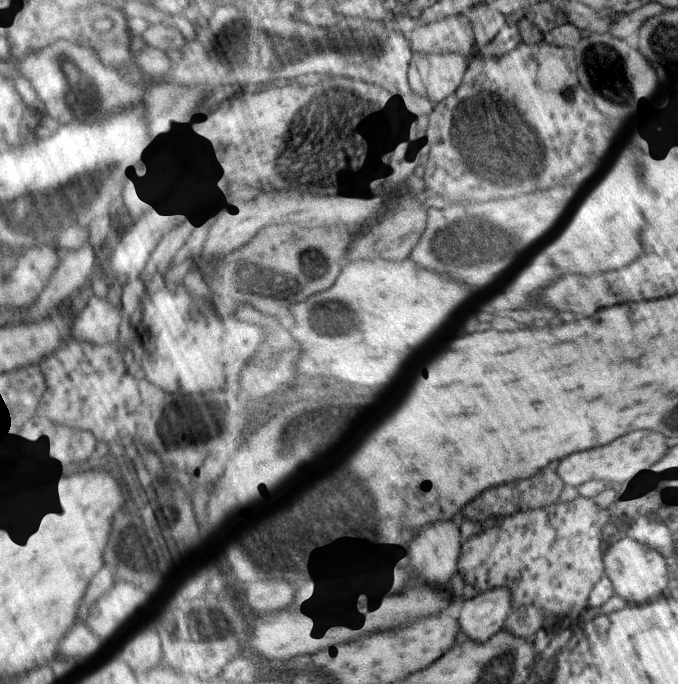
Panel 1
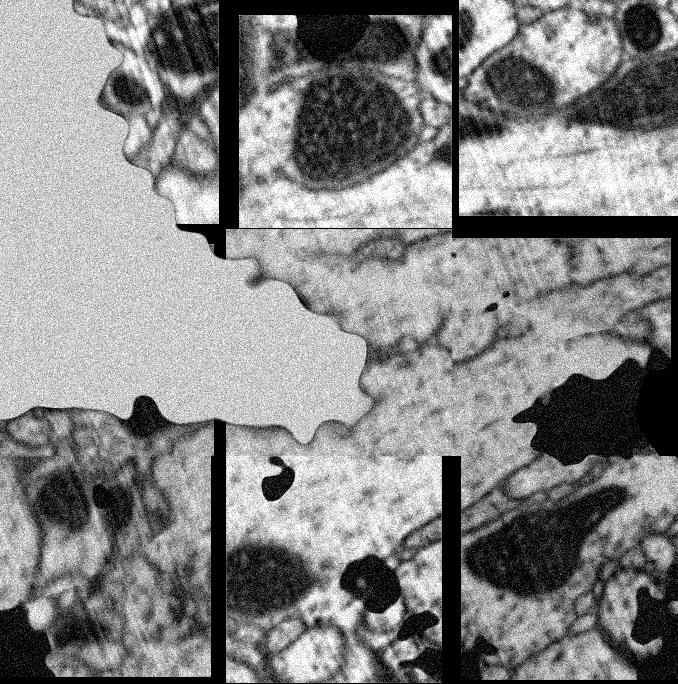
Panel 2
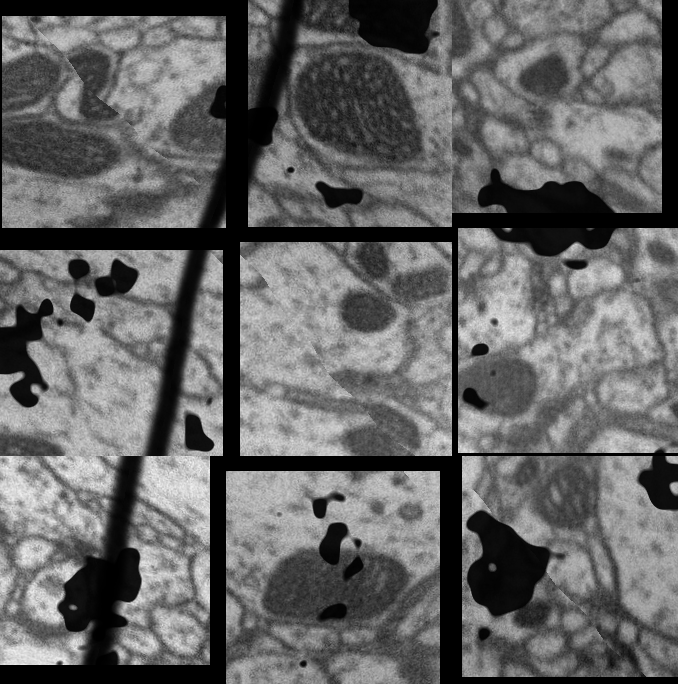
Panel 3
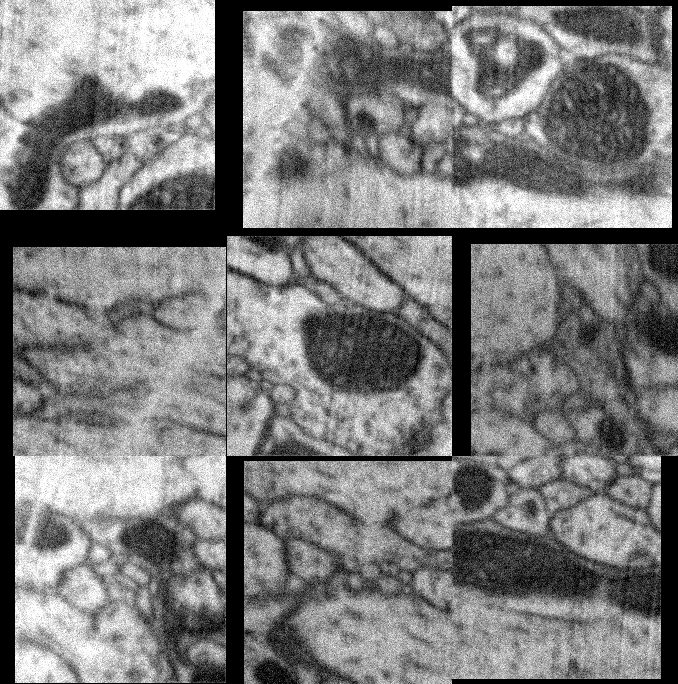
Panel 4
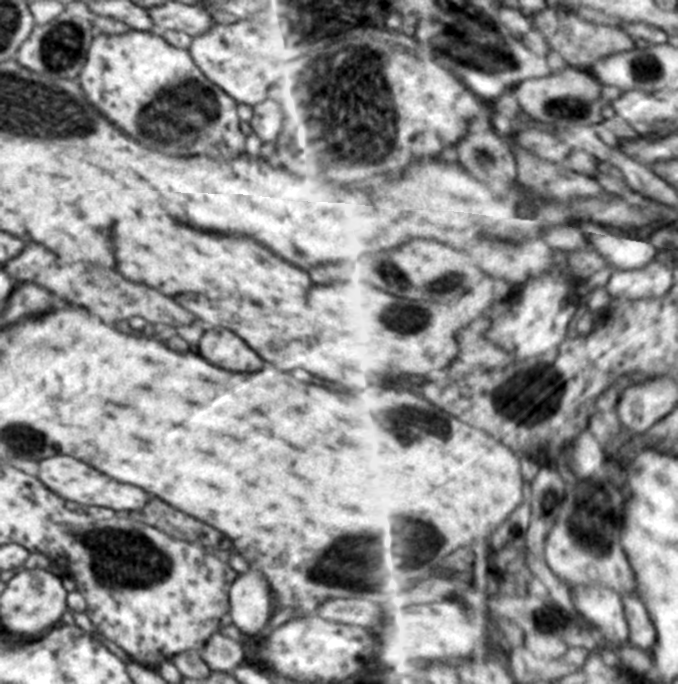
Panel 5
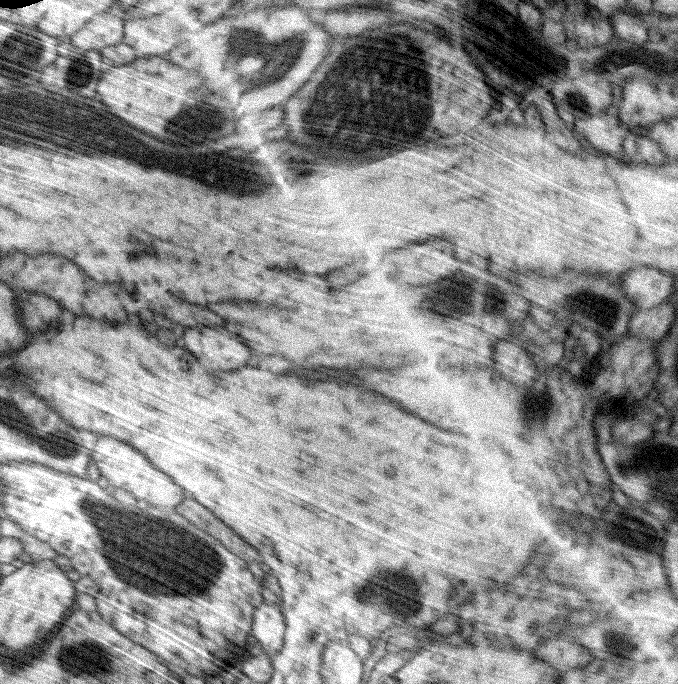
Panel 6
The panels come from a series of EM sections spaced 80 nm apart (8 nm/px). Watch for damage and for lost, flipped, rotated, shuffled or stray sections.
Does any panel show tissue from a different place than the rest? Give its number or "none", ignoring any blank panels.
none

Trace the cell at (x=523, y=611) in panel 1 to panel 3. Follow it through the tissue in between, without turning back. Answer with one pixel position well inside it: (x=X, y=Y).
(x=137, y=640)

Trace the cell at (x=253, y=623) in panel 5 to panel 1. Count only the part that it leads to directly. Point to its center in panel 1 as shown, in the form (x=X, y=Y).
(x=436, y=553)

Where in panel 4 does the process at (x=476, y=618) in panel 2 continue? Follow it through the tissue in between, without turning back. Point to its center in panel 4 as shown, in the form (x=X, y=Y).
(x=366, y=382)

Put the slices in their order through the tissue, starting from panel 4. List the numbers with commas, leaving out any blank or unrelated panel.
4, 6, 2, 5, 3, 1

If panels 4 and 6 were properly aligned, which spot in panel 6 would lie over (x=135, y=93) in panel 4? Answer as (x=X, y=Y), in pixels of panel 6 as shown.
(x=386, y=596)

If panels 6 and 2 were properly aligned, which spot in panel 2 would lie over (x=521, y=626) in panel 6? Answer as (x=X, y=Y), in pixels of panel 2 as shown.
(x=135, y=616)

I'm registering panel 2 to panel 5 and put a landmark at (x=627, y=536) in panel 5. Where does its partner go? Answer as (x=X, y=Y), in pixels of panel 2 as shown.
(x=47, y=520)

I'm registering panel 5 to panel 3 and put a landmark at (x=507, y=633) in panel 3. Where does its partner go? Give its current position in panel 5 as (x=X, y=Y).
(x=513, y=629)

